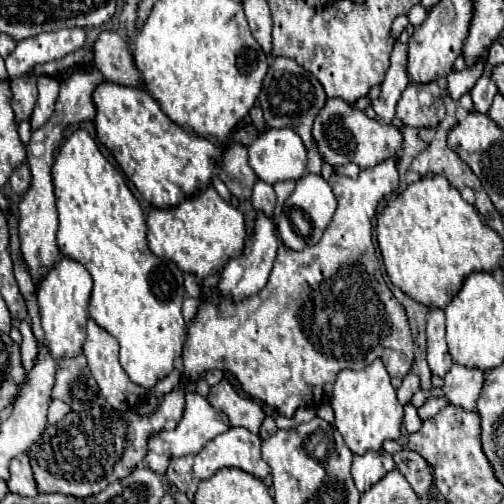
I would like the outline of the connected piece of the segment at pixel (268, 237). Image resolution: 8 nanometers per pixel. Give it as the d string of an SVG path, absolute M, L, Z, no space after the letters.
M259 212L257 220L255 220L255 234L245 242L243 254L239 258L229 260L223 268L223 272L221 272L221 280L219 280L221 294L223 296L233 296L233 300L243 300L245 296L257 294L267 284L267 278L269 278L273 262L275 262L277 246L279 246L279 240L277 240L277 234L275 234L273 216L267 216L267 214Z

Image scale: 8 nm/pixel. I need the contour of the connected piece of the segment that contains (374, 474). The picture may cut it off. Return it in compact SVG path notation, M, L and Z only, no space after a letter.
M369 450L369 452L357 454L353 458L351 474L353 474L357 490L365 492L393 468L395 468L395 462L393 462L391 454L387 454L385 450Z

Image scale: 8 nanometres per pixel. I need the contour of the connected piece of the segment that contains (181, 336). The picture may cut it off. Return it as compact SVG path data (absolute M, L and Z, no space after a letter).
M75 130L61 146L53 162L53 184L59 212L57 246L61 254L81 262L93 276L93 292L89 302L91 318L119 340L119 362L127 376L145 388L163 380L171 370L177 356L183 352L187 326L181 316L183 306L183 272L173 260L155 256L147 246L145 214L129 190L125 176L99 152L95 140L85 130Z

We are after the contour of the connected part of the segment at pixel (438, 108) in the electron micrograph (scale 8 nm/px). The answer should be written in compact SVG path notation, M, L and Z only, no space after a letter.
M409 84L397 102L397 118L405 126L435 128L445 118L445 104L439 84Z

